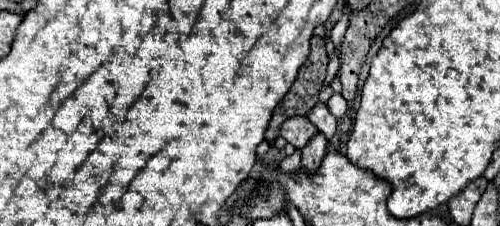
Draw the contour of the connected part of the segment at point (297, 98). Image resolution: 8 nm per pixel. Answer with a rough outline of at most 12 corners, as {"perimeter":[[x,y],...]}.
{"perimeter":[[313,36],[309,60],[279,102],[265,132],[269,144],[287,118],[307,116],[319,102],[329,56]]}

